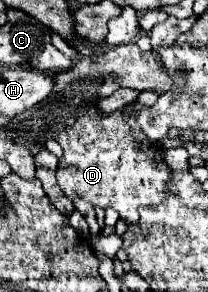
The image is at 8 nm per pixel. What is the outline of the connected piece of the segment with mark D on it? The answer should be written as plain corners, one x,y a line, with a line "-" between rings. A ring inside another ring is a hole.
139,103
129,113
129,119
119,110
111,115
97,115
97,107
91,107
91,113
81,115
75,125
57,135
57,141
63,147
57,183
65,197
79,197
101,209
113,207
127,223
139,221
137,209
141,205
157,205
163,201
163,191
167,191
167,183
173,175
165,163
163,147
151,143
136,123
137,109
141,109

